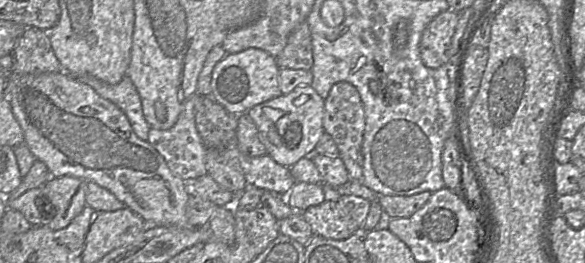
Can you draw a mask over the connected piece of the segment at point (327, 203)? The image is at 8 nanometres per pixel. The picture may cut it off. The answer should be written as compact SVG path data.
M329 197L321 204L311 206L302 214L314 236L344 240L358 228L354 219L336 197Z

